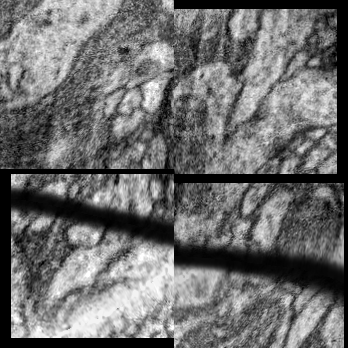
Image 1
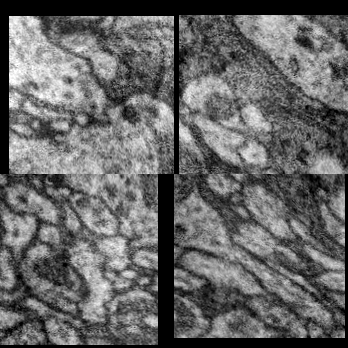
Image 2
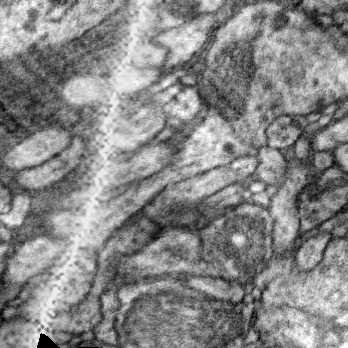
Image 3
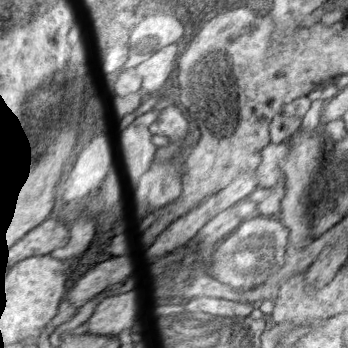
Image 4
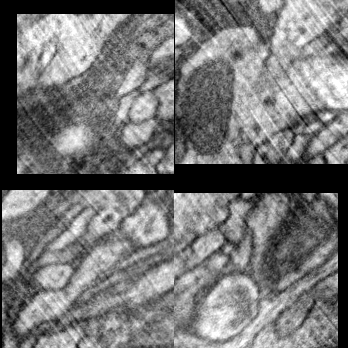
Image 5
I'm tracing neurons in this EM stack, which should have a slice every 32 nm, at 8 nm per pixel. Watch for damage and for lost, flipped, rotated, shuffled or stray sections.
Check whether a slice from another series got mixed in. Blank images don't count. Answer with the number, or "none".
none

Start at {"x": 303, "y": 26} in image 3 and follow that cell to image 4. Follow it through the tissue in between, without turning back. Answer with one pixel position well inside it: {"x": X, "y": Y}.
{"x": 237, "y": 76}

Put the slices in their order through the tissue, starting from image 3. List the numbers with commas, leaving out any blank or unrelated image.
3, 2, 4, 5, 1

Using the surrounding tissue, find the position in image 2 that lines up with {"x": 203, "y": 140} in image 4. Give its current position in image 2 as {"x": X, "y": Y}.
{"x": 198, "y": 198}

